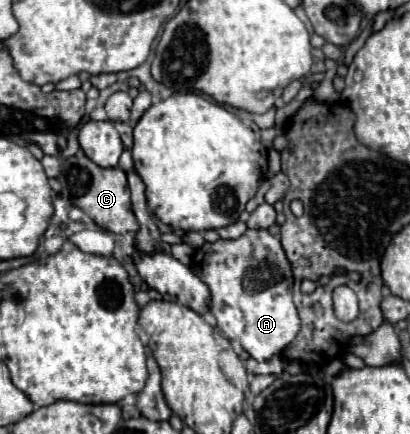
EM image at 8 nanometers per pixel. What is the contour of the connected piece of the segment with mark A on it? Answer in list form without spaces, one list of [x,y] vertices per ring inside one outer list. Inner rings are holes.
[[[248,229],[238,239],[218,239],[216,243],[204,243],[194,251],[190,269],[208,285],[210,289],[210,313],[216,317],[218,329],[232,341],[238,341],[250,357],[256,361],[266,361],[278,355],[300,331],[300,317],[292,301],[292,269],[282,249],[280,237],[264,229]]]

